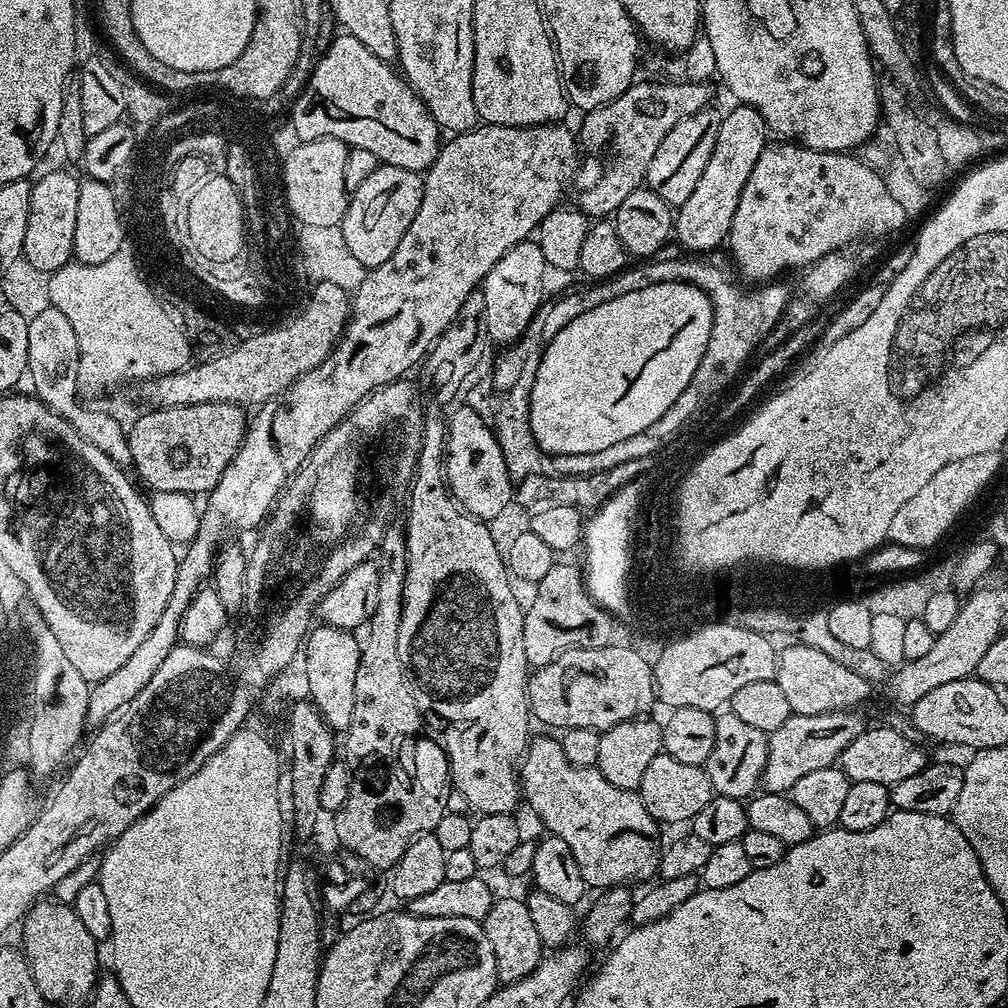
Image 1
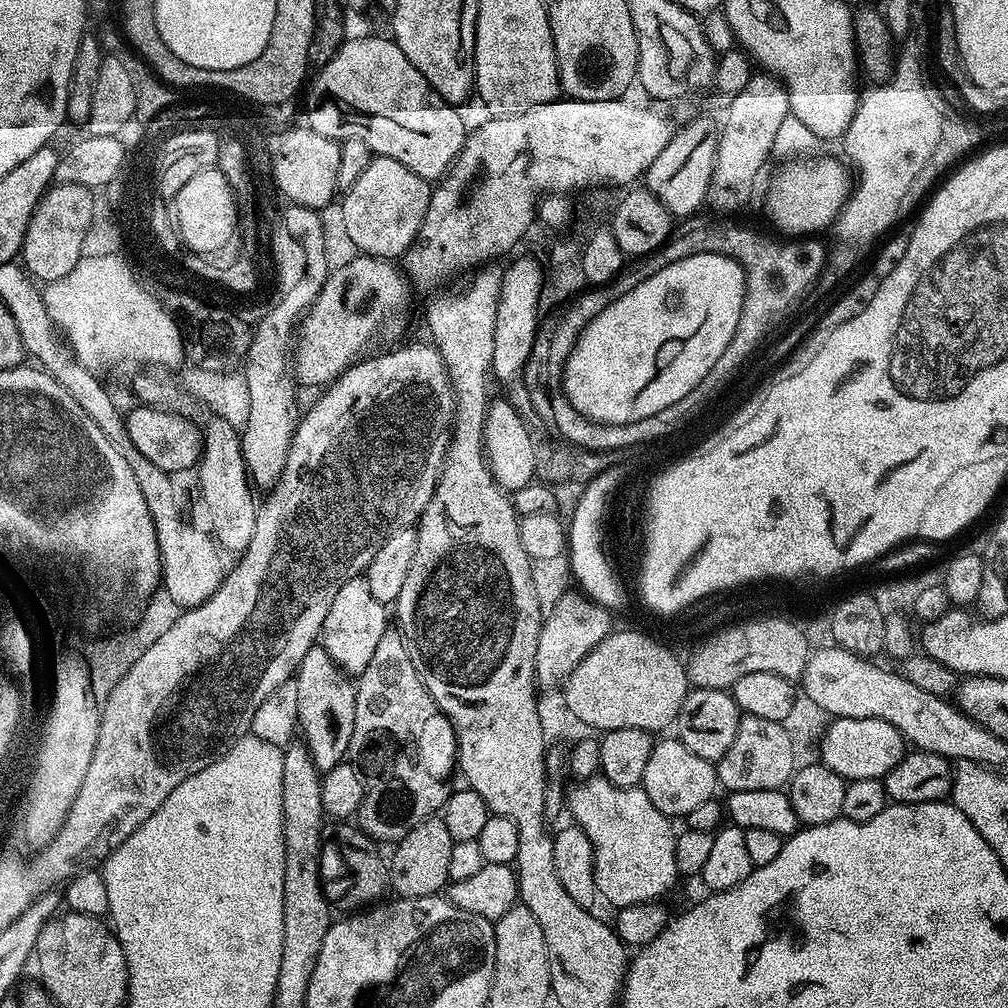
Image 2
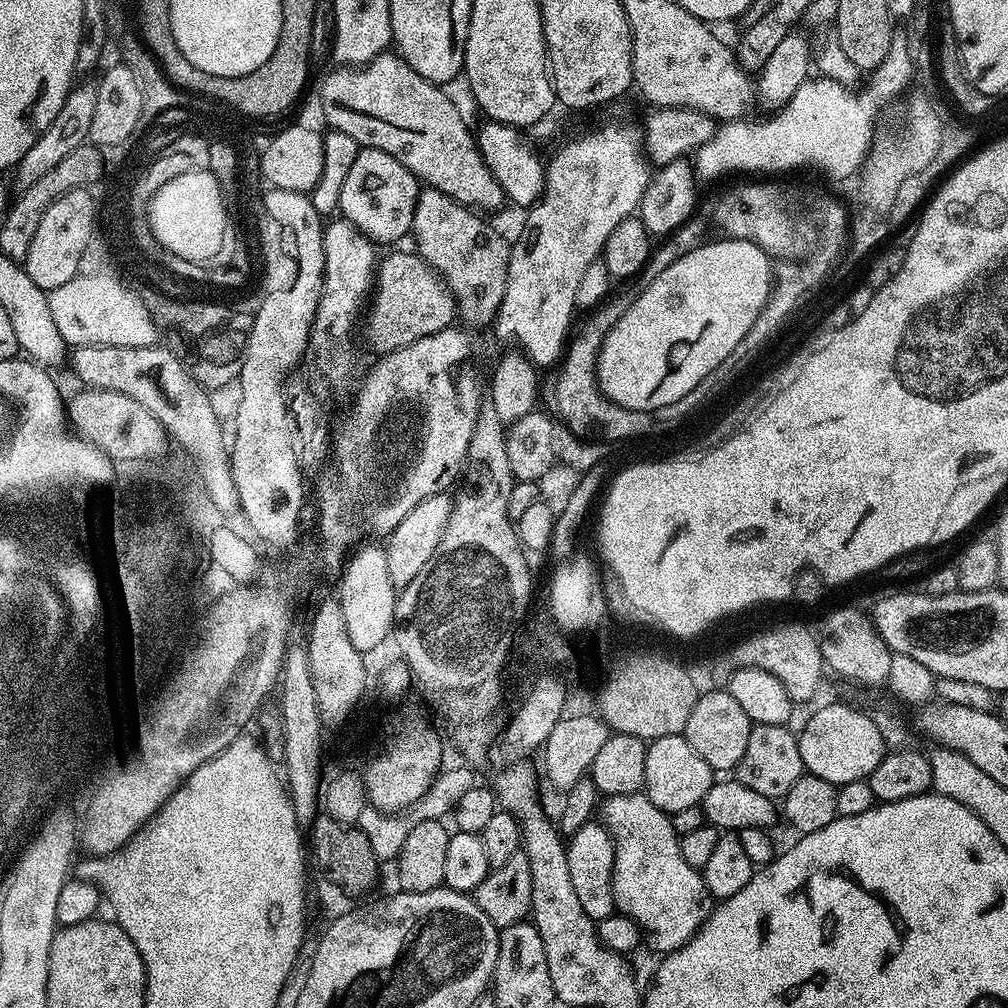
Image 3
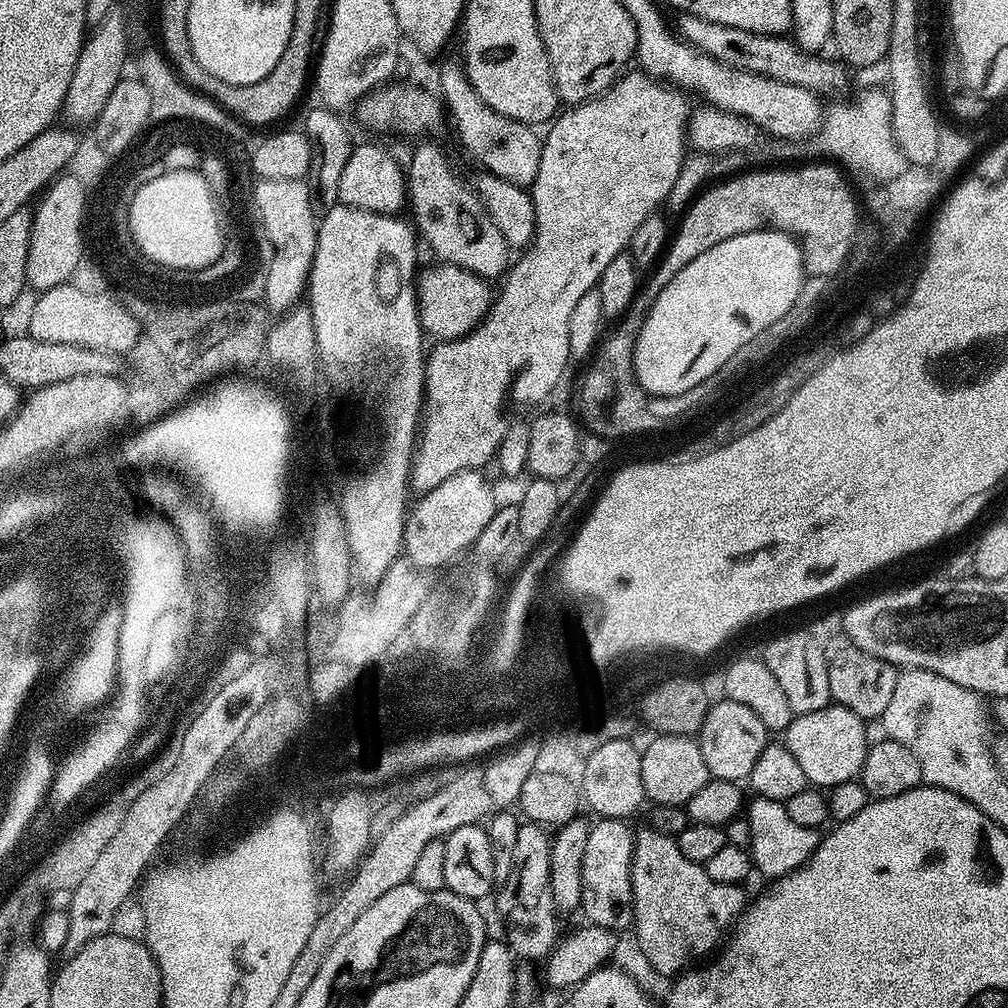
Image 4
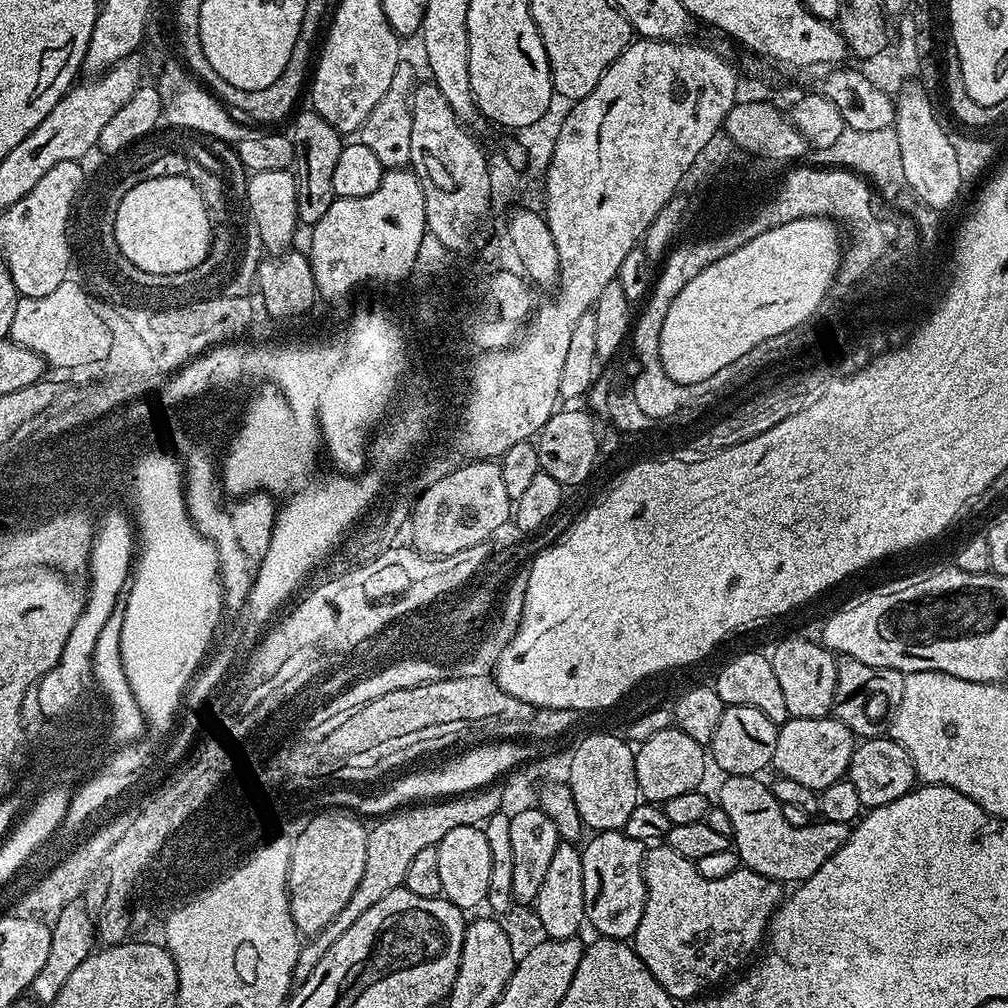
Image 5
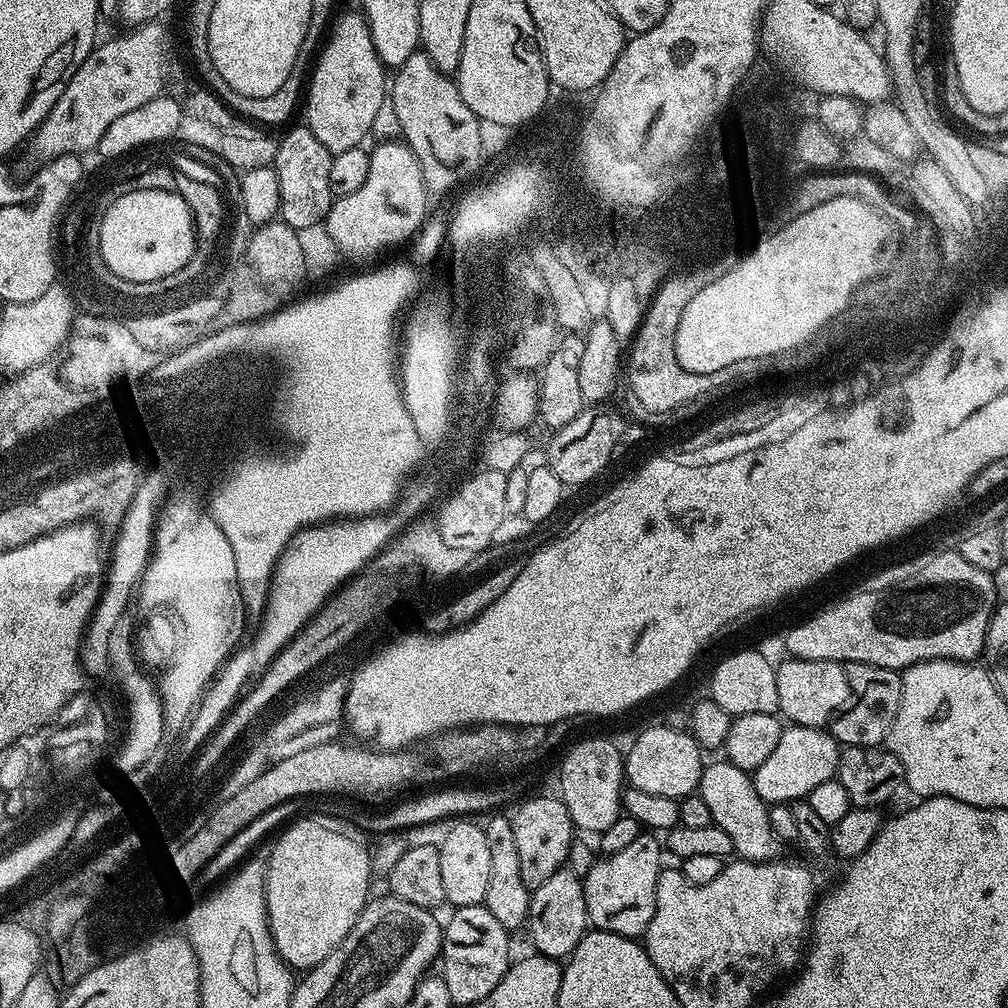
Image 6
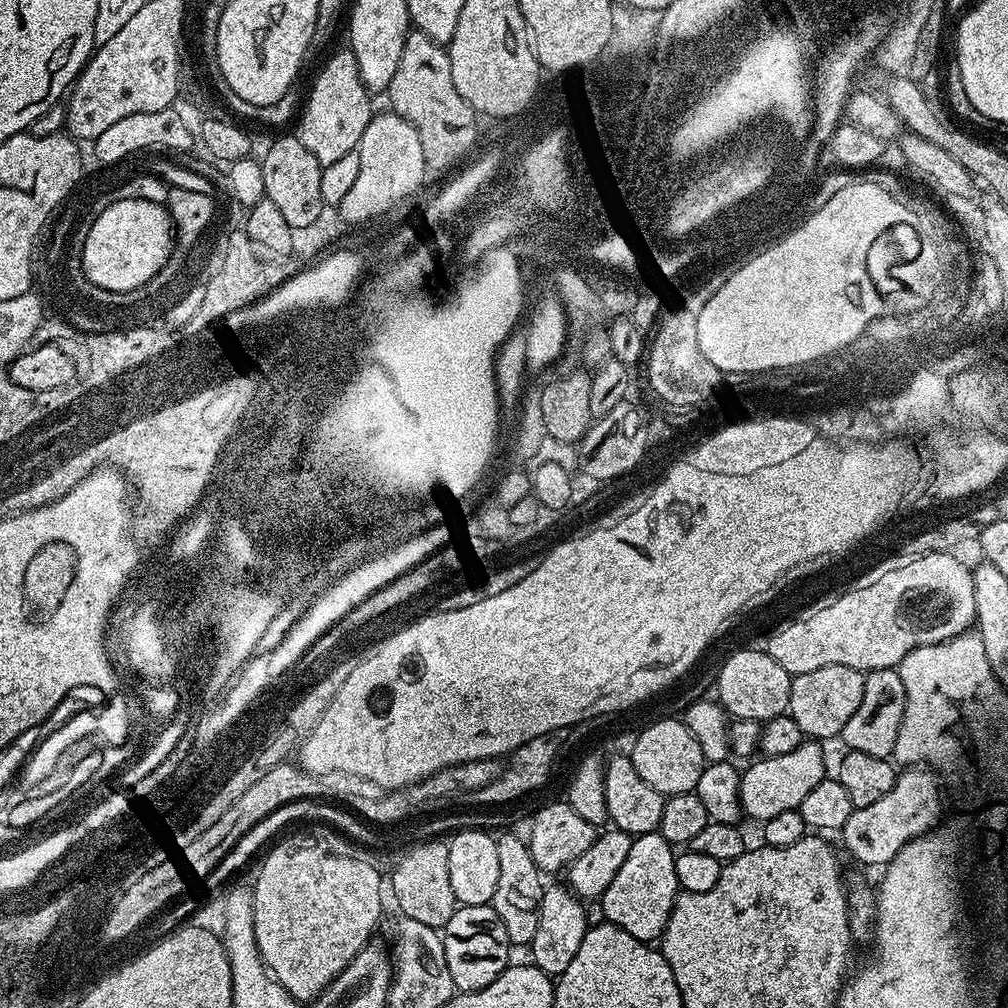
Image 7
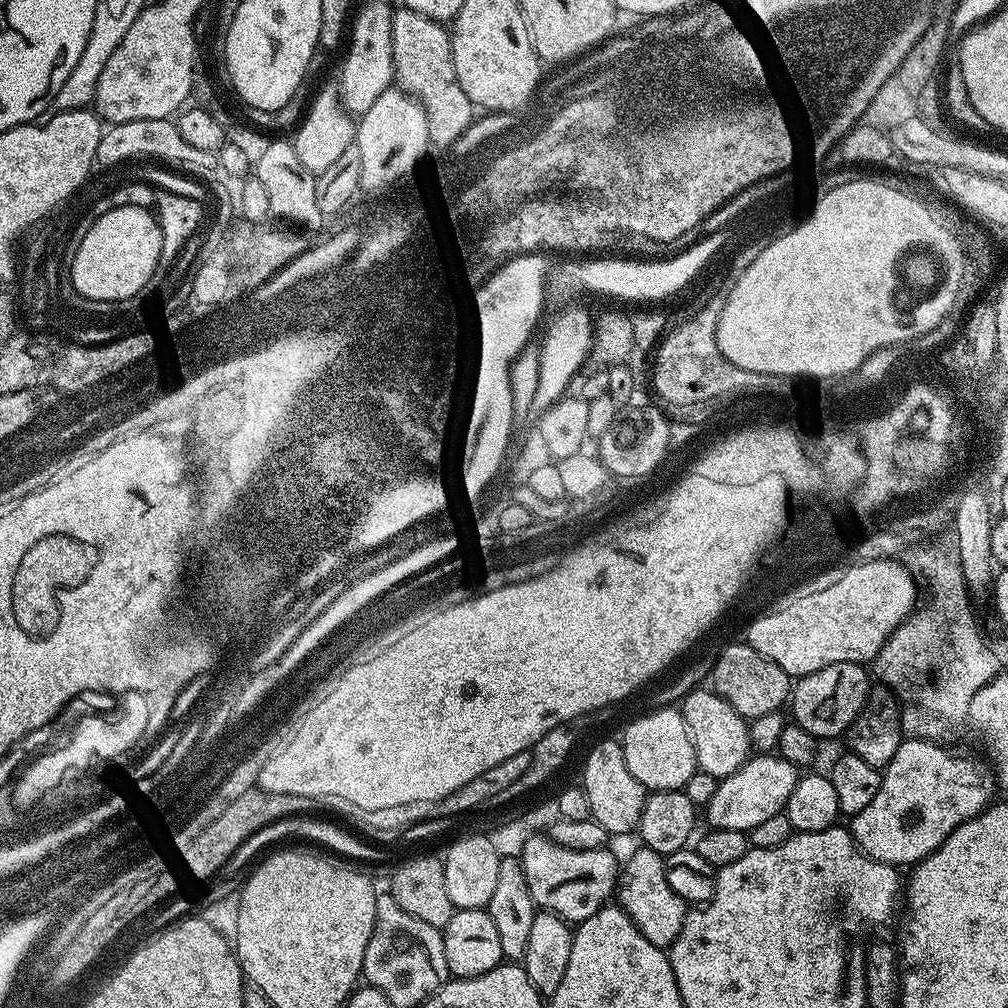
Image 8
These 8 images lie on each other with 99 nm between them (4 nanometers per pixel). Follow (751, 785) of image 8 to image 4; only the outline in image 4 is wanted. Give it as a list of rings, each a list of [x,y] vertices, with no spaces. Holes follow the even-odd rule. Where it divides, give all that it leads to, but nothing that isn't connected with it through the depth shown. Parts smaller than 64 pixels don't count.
[[[830,702],[822,710],[793,715],[790,726],[782,733],[782,740],[802,766],[809,785],[827,790],[838,782],[859,777],[870,743],[870,737],[864,728],[867,728],[865,721],[854,714],[854,710],[846,710],[846,706]]]

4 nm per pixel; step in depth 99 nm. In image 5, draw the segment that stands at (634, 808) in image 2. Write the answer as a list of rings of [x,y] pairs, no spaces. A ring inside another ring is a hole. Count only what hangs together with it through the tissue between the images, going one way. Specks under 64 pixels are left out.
[[[664,842],[645,851],[644,881],[646,906],[642,922],[638,922],[634,947],[646,970],[654,974],[662,990],[666,990],[666,994],[670,994],[677,1002],[688,1002],[699,997],[711,989],[708,988],[711,984],[726,979],[735,968],[743,969],[757,955],[765,939],[768,923],[772,921],[782,899],[782,885],[779,880],[759,876],[743,866],[736,868],[734,874],[726,874],[726,878],[721,880],[702,878],[693,861],[682,858],[678,850],[669,848]]]

